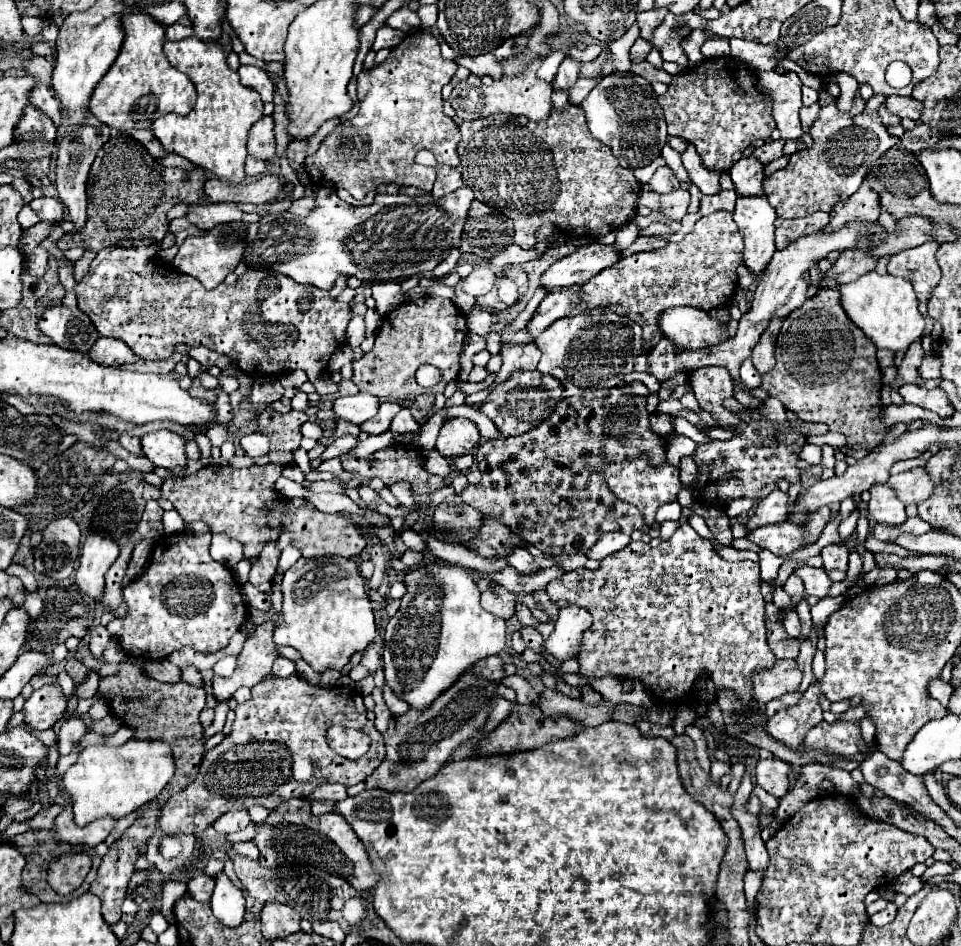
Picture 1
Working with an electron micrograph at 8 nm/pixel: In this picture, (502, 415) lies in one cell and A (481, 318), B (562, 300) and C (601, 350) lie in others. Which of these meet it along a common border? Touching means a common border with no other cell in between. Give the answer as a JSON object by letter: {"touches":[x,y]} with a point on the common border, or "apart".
{"A":"apart","B":"apart","C":{"touches":[555,379]}}

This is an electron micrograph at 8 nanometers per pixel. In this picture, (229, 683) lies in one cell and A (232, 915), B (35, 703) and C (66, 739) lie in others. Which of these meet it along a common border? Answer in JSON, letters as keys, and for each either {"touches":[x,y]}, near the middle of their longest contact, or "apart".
{"A":"apart","B":"apart","C":"apart"}

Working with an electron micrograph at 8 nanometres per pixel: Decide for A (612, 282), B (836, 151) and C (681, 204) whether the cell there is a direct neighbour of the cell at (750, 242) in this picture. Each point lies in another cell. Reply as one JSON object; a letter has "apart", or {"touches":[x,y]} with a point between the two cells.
{"A":{"touches":[740,234]},"B":{"touches":[770,204]},"C":"apart"}

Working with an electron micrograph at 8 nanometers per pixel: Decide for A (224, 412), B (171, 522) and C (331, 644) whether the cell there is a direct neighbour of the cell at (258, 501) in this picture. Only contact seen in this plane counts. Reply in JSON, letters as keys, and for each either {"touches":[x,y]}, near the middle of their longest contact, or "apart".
{"A":"apart","B":{"touches":[180,515]},"C":{"touches":[328,555]}}

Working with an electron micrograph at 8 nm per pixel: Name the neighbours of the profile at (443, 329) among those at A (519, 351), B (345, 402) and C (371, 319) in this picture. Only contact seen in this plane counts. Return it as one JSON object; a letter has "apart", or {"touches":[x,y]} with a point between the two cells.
{"A":"apart","B":{"touches":[371,393]},"C":{"touches":[379,326]}}

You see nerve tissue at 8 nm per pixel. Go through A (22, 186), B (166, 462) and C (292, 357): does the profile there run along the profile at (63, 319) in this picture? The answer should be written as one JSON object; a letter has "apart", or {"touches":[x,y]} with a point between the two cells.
{"A":"apart","B":"apart","C":{"touches":[89,319]}}

